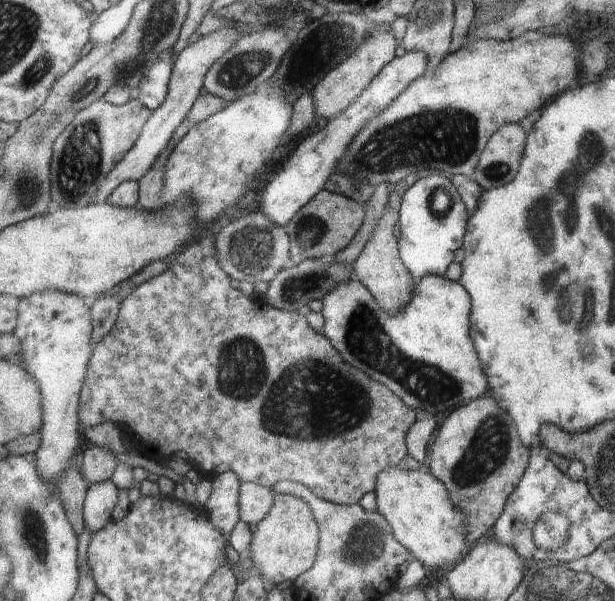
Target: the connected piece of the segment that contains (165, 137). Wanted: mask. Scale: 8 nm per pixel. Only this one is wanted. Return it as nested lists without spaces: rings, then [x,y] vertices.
[[[236,28],[217,30],[208,35],[203,35],[200,40],[189,45],[179,54],[174,66],[168,99],[161,108],[153,111],[152,119],[145,125],[143,134],[137,140],[136,146],[133,147],[131,152],[128,152],[125,160],[120,162],[117,168],[109,174],[109,178],[105,180],[101,192],[97,194],[97,198],[93,200],[92,204],[108,202],[111,194],[125,181],[135,180],[135,182],[140,182],[151,172],[159,157],[165,152],[165,148],[169,146],[169,142],[175,136],[175,132],[179,130],[179,126],[189,118],[193,107],[201,96],[201,92],[203,92],[203,87],[206,87],[207,75],[211,68],[215,66],[217,58],[221,58],[221,54],[225,54],[245,34],[242,29]]]

